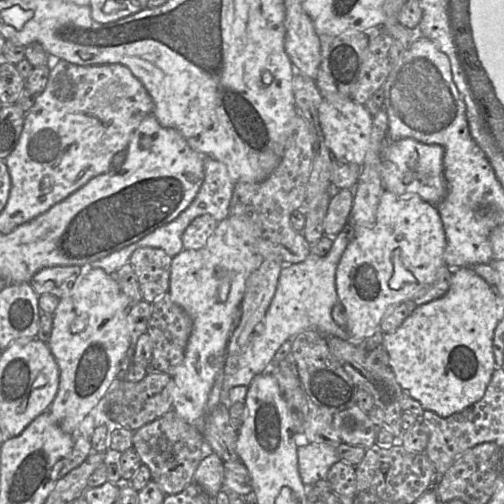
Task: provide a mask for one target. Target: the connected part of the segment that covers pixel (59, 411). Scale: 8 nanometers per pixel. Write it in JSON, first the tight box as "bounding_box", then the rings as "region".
{"bounding_box":[48,265,132,435],"region":[[[92,265],[81,267],[81,274],[69,294],[59,300],[53,313],[53,327],[48,343],[59,367],[59,387],[48,412],[64,432],[80,435],[78,434],[80,423],[105,398],[117,380],[120,363],[132,344],[128,324],[129,309],[128,301],[122,293],[115,275],[110,275]]]}

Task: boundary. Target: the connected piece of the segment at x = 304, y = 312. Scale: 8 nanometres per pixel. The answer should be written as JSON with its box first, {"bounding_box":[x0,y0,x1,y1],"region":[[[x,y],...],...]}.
{"bounding_box":[220,226,352,403],"region":[[[347,226],[344,230],[335,236],[332,247],[327,255],[316,256],[310,254],[304,261],[289,264],[283,266],[275,294],[270,303],[270,306],[264,316],[264,318],[256,325],[252,336],[247,344],[246,348],[242,348],[240,355],[235,365],[235,372],[230,376],[224,376],[224,382],[222,392],[220,396],[220,403],[228,403],[228,393],[231,388],[235,386],[246,386],[248,387],[255,376],[263,373],[267,370],[270,364],[273,362],[275,354],[280,347],[287,341],[290,341],[295,335],[306,330],[313,330],[317,332],[324,339],[330,336],[340,337],[342,339],[349,339],[350,333],[347,330],[342,329],[336,324],[332,316],[332,309],[338,302],[339,298],[337,295],[336,288],[336,272],[339,261],[350,241],[350,235],[352,233],[352,227]]]}

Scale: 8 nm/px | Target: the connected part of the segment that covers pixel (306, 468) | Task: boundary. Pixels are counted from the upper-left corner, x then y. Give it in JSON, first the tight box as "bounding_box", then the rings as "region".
{"bounding_box":[297,443,338,486],"region":[[[308,443],[297,448],[298,471],[304,485],[311,486],[327,479],[331,466],[338,461],[336,448],[320,443]]]}

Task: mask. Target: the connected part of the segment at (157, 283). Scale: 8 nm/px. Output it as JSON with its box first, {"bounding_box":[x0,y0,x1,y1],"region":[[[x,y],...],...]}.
{"bounding_box":[130,248,172,304],"region":[[[138,248],[131,255],[130,264],[137,276],[143,300],[153,304],[168,292],[172,257],[164,250]]]}

